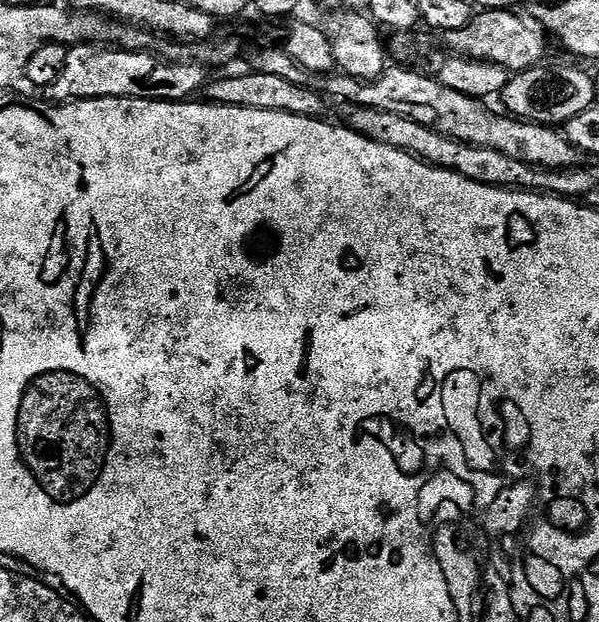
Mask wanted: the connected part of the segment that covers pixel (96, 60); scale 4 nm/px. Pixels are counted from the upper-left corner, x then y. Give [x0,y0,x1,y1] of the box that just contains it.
[41,43,208,107]

